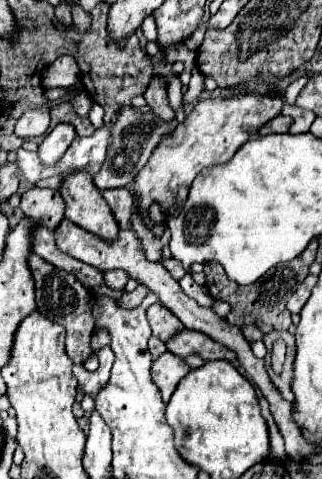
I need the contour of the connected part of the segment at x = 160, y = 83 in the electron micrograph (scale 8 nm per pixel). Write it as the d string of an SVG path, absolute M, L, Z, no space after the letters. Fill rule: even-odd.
M153 78L143 94L143 98L147 100L147 106L151 108L153 116L163 120L163 122L171 122L175 112L169 108L167 104L167 84L161 78Z

